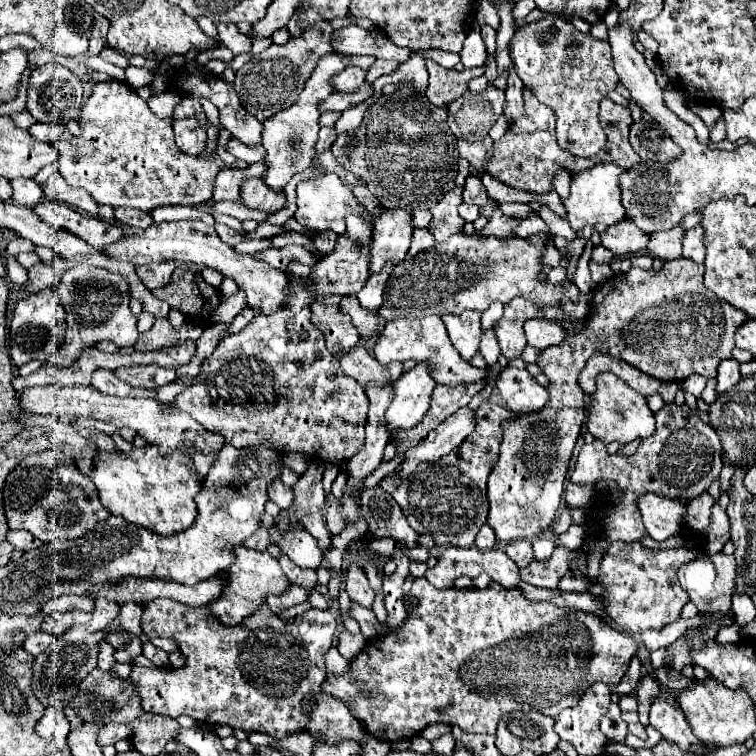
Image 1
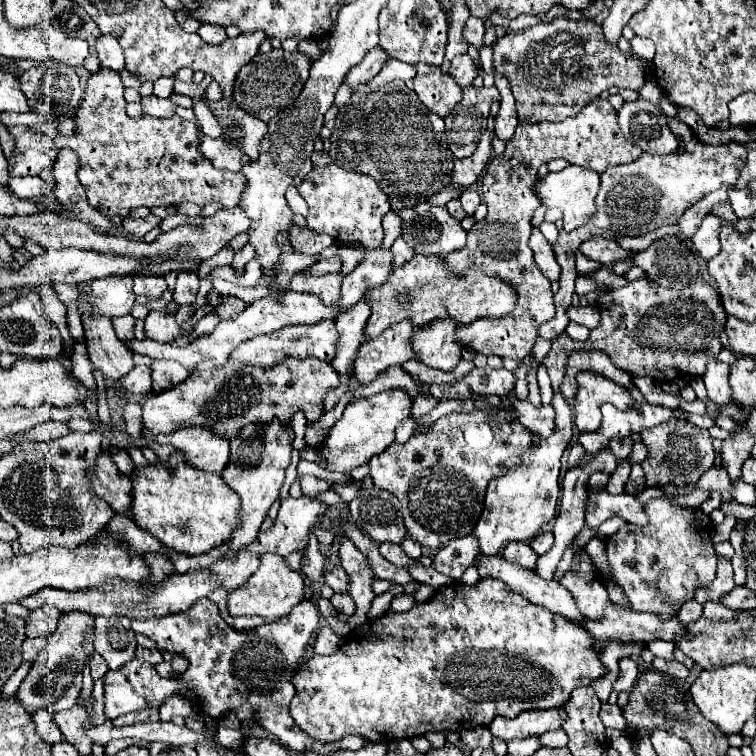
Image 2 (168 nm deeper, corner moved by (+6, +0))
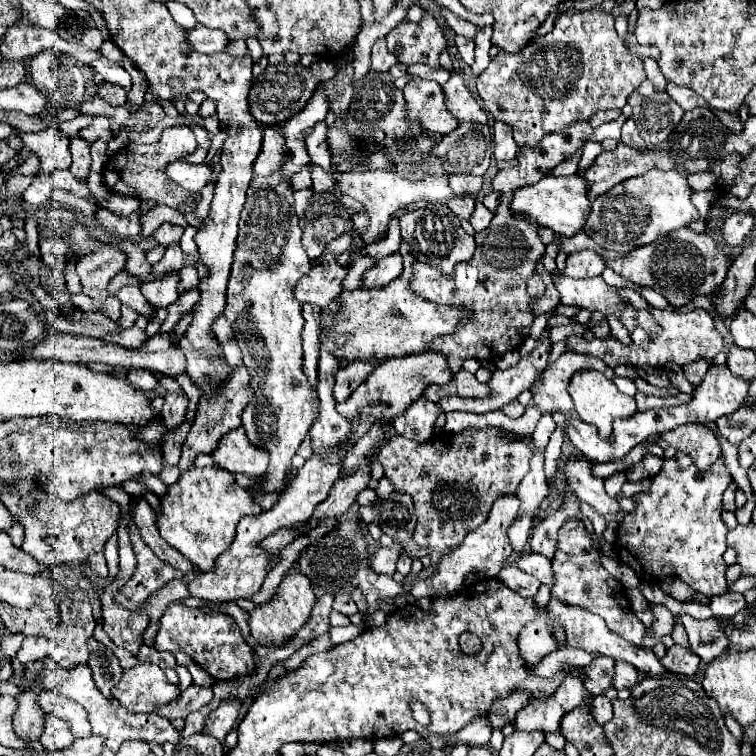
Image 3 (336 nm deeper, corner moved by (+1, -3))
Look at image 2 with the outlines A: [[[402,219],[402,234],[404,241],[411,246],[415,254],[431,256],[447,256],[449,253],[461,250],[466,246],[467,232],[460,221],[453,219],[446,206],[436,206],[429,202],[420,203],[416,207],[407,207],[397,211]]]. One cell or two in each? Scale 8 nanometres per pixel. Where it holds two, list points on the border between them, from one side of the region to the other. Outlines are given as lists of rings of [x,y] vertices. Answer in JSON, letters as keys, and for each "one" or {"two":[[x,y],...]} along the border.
{"A":"one"}

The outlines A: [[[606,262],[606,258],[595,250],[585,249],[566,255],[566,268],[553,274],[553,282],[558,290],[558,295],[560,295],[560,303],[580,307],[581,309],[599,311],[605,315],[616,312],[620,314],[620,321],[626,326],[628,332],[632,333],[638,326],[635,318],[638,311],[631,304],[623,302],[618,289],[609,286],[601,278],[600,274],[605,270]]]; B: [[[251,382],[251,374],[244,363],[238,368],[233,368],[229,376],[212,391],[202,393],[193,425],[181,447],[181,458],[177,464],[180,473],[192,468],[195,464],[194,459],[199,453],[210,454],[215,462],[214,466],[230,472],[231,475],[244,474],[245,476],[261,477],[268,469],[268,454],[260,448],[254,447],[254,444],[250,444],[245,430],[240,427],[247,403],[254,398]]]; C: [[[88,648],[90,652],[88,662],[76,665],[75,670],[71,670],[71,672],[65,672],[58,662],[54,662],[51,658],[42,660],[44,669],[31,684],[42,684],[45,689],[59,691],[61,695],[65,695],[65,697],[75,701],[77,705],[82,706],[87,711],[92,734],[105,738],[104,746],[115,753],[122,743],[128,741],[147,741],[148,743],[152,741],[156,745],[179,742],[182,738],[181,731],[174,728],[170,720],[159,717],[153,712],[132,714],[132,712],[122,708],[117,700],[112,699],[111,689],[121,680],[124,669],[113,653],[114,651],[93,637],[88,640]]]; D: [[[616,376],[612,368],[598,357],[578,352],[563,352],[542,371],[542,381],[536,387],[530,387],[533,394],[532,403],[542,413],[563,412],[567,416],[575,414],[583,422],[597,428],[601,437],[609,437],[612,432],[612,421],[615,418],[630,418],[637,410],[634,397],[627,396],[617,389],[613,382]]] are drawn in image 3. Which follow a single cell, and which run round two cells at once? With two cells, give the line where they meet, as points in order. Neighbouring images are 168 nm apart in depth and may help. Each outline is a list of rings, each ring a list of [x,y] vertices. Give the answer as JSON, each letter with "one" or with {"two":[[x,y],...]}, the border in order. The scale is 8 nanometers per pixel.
{"A":{"two":[[560,272],[576,278],[599,276]]},"B":{"two":[[239,427],[237,426],[227,431],[217,441],[210,453]]},"C":{"two":[[86,663],[91,672],[94,685],[111,699]]},"D":{"two":[[612,381],[597,369],[578,371],[567,387],[575,413]]}}

